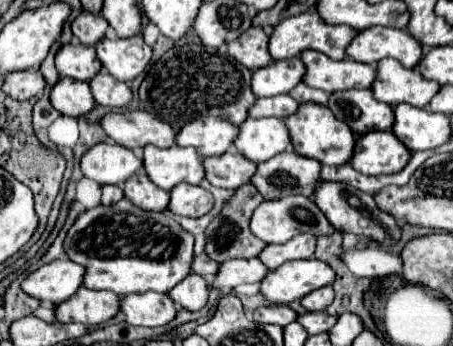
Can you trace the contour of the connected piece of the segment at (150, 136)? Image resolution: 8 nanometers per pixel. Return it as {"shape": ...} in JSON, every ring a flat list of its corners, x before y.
{"shape":[[142,110,110,112,100,120,100,126,116,144,126,148,142,148,146,144,158,148,174,146,176,130]]}

